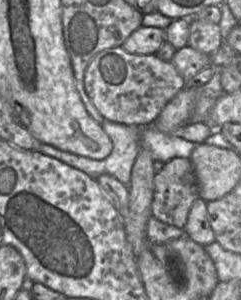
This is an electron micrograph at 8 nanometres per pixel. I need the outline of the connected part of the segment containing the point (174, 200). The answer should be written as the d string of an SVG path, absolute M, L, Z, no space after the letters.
M173 158L154 177L151 216L184 229L189 211L199 198L197 178L189 158Z

